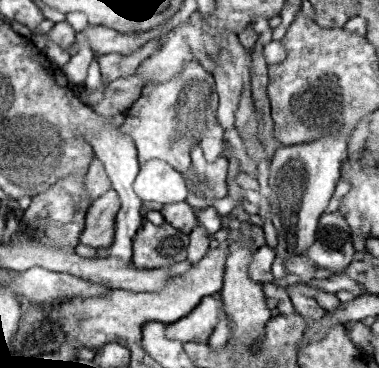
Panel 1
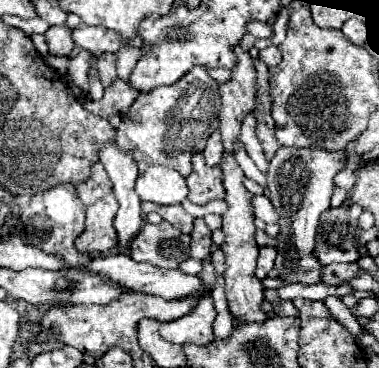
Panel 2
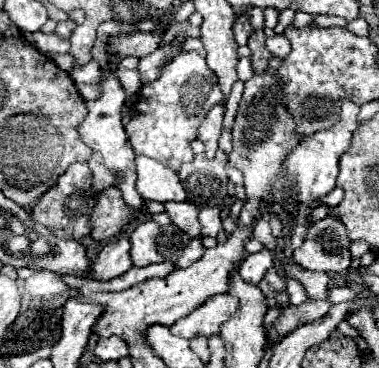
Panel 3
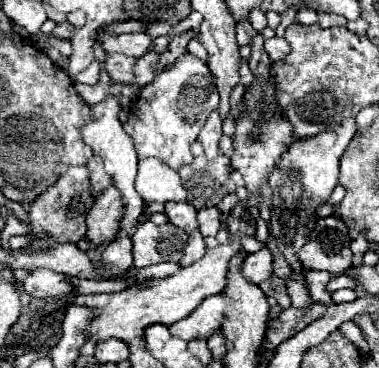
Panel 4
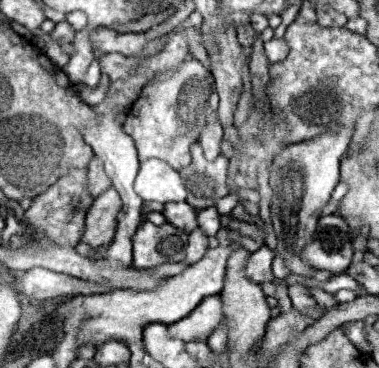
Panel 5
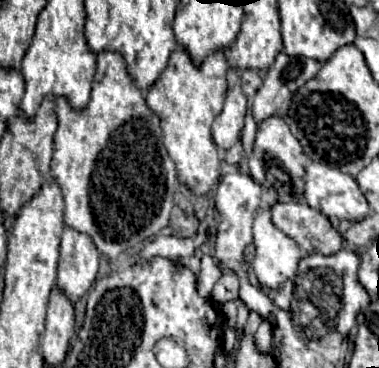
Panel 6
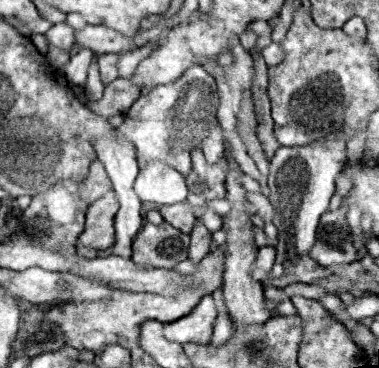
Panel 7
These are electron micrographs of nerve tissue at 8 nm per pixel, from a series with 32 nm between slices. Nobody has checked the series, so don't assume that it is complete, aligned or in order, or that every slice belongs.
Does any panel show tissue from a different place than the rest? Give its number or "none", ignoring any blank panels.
6

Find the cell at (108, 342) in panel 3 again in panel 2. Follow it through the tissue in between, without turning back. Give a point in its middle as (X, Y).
(117, 362)

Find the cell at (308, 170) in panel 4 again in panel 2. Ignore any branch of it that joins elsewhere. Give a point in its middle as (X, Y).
(300, 180)

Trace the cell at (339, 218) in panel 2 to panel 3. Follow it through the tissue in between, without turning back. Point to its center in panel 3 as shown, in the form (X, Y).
(326, 250)

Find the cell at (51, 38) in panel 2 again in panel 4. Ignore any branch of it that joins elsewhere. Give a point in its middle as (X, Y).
(65, 32)

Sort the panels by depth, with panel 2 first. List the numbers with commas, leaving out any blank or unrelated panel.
2, 7, 1, 5, 4, 3

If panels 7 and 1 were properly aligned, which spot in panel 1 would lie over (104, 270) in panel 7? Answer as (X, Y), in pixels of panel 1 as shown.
(104, 270)

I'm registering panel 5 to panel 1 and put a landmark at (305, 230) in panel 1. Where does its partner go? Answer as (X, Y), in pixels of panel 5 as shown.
(305, 230)

